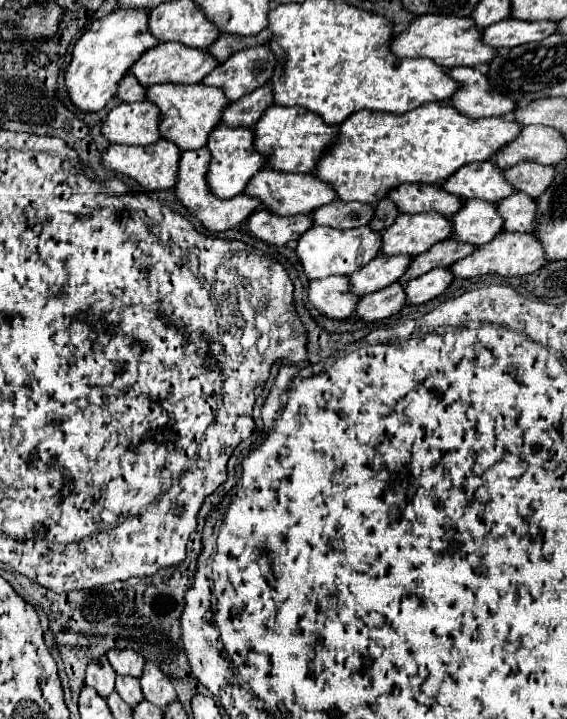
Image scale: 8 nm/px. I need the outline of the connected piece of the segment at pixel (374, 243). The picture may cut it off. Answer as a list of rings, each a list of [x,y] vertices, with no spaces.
[[[311,226],[297,240],[295,254],[303,264],[303,272],[309,280],[327,278],[327,276],[351,276],[355,270],[365,266],[371,258],[379,254],[379,234],[367,226],[351,230],[335,230],[329,226]]]

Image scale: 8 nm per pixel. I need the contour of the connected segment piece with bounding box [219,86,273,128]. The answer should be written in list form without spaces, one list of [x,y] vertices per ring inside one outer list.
[[[261,86],[261,88],[253,90],[251,94],[245,94],[237,102],[227,104],[227,108],[223,108],[223,112],[221,112],[219,124],[231,126],[231,128],[239,128],[239,126],[249,128],[261,118],[263,110],[271,104],[273,104],[271,86]]]

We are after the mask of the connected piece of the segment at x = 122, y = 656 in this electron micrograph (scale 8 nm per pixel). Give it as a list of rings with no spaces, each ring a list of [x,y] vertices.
[[[109,650],[107,658],[119,676],[141,678],[143,668],[145,668],[145,658],[139,652],[135,652],[135,650]]]

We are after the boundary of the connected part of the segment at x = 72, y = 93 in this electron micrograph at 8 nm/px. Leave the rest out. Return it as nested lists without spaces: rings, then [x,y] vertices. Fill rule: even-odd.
[[[115,10],[99,18],[75,42],[71,64],[65,72],[65,88],[69,100],[81,112],[101,110],[117,92],[117,82],[131,68],[131,64],[149,48],[157,44],[147,28],[147,10]]]

